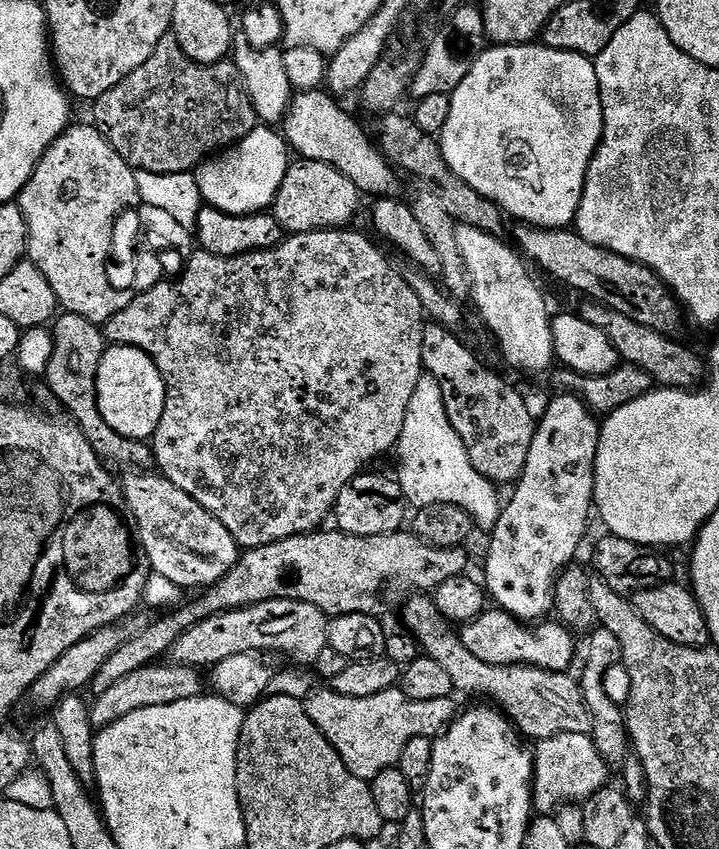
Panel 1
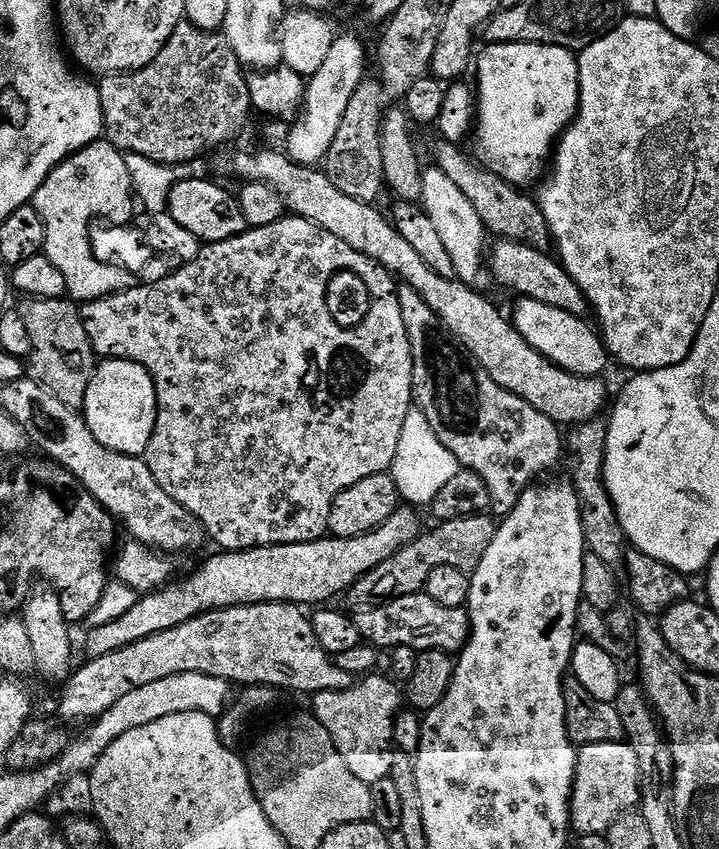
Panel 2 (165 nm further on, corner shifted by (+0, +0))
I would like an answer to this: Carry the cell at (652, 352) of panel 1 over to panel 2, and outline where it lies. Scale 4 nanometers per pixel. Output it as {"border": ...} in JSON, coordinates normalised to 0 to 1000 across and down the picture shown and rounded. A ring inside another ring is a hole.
{"border":[[[691,282],[688,286],[686,292],[683,289],[682,300],[676,306],[676,314],[688,333],[691,330],[698,338],[719,344],[716,346],[719,350],[754,356],[759,360],[771,360],[776,365],[787,365],[787,370],[798,370],[808,375],[819,371],[818,353],[772,300],[730,287],[718,287],[713,283]]]}

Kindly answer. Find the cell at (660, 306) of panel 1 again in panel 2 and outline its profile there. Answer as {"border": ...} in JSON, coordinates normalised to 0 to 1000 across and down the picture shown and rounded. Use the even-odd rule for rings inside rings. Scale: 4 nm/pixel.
{"border":[[[606,163],[601,170],[601,184],[605,197],[615,200],[615,205],[620,205],[620,210],[626,210],[626,214],[631,214],[631,219],[637,219],[637,224],[643,224],[643,230],[654,237],[654,243],[659,243],[659,247],[665,247],[665,257],[670,257],[675,274],[683,276],[686,279],[698,283],[713,283],[718,287],[730,287],[739,292],[762,294],[769,291],[768,272],[762,269],[759,257],[754,252],[750,239],[744,234],[740,236],[733,230],[733,225],[725,224],[716,217],[704,214],[698,210],[693,210],[693,205],[687,205],[682,200],[672,198],[669,193],[663,193],[661,187],[650,178],[644,179],[640,170],[629,170],[616,163]]]}

